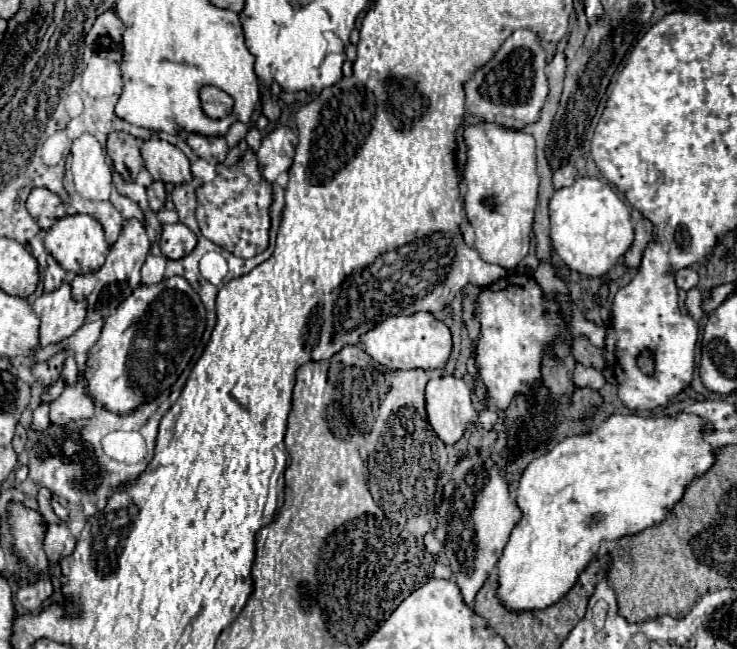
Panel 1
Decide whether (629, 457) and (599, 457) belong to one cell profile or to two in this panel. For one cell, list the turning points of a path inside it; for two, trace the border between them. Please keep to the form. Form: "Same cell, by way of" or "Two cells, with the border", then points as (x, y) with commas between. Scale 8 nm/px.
Same cell, by way of (616, 445)

